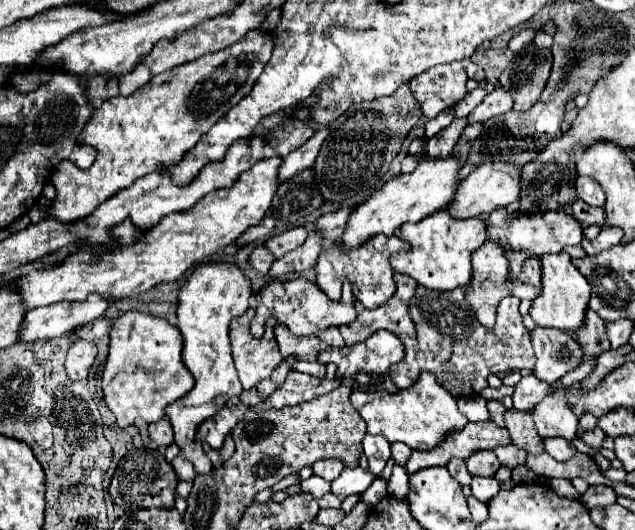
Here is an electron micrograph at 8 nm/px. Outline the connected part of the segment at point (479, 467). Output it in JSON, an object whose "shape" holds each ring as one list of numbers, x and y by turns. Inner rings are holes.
{"shape":[[474,452,466,460,466,466,472,476,494,476,500,468,500,462,494,452]]}

